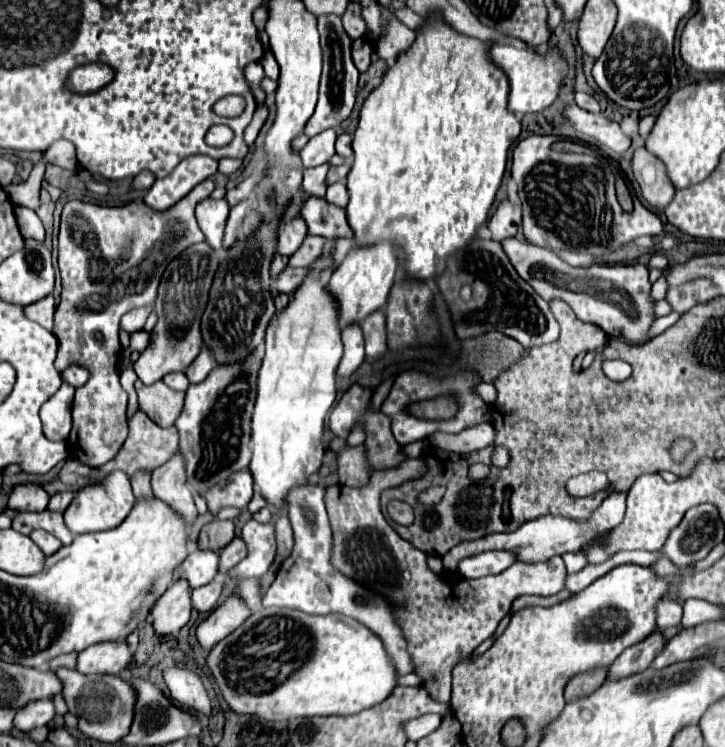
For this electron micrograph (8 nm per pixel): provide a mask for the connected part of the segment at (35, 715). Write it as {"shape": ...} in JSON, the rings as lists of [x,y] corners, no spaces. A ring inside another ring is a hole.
{"shape":[[[52,699],[34,701],[32,705],[26,705],[22,711],[14,717],[14,727],[20,731],[32,731],[36,727],[44,727],[54,719],[54,703]]]}

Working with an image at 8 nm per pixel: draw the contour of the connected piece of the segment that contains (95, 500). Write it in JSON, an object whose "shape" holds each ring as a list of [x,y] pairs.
{"shape":[[[114,471],[112,475],[108,475],[104,479],[104,483],[90,485],[90,487],[80,489],[76,493],[74,501],[64,511],[64,523],[74,535],[94,533],[94,531],[108,531],[108,529],[118,527],[128,517],[128,513],[134,507],[134,503],[136,503],[136,497],[132,495],[130,479],[122,471]]]}

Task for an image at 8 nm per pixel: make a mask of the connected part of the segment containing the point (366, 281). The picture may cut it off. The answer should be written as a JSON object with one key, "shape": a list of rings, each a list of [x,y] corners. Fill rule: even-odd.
{"shape":[[[386,241],[372,245],[368,249],[350,249],[346,259],[336,267],[336,271],[326,283],[326,291],[332,295],[332,299],[338,305],[340,321],[344,325],[362,323],[370,313],[382,309],[394,285],[396,269],[398,269],[398,263],[396,263],[394,249]]]}

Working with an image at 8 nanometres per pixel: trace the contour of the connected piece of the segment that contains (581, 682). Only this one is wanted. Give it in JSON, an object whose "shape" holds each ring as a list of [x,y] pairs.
{"shape":[[[606,669],[590,671],[590,673],[586,673],[586,675],[576,675],[576,677],[566,685],[566,691],[564,691],[566,701],[574,701],[574,699],[578,699],[578,697],[590,695],[594,687],[602,685],[604,677],[606,677]]]}

